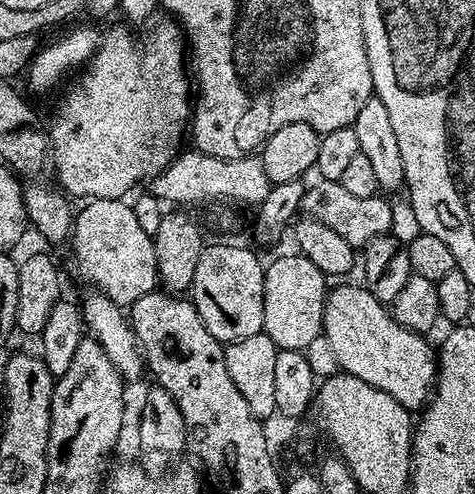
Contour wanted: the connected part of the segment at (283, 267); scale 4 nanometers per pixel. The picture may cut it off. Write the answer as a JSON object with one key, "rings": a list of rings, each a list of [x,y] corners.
{"rings":[[[301,254],[295,256],[279,256],[272,264],[268,263],[263,269],[263,330],[269,338],[273,338],[275,347],[285,350],[304,351],[312,342],[323,334],[323,315],[325,302],[329,291],[328,277],[324,276],[309,258]]]}

